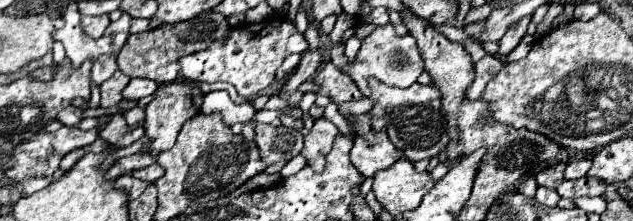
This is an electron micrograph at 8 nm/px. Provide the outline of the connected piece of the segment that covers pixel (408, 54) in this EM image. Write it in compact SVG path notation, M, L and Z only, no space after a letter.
M391 24L379 26L367 38L363 38L361 48L359 48L353 62L347 62L341 46L333 46L331 60L335 62L335 66L341 72L347 72L351 76L351 80L359 86L363 96L369 96L367 78L371 78L371 76L375 76L379 80L385 80L385 82L397 82L399 88L407 88L407 86L415 84L419 74L423 72L423 62L421 62L421 54L417 50L417 44L413 42L413 38L409 34L407 36L397 36Z

